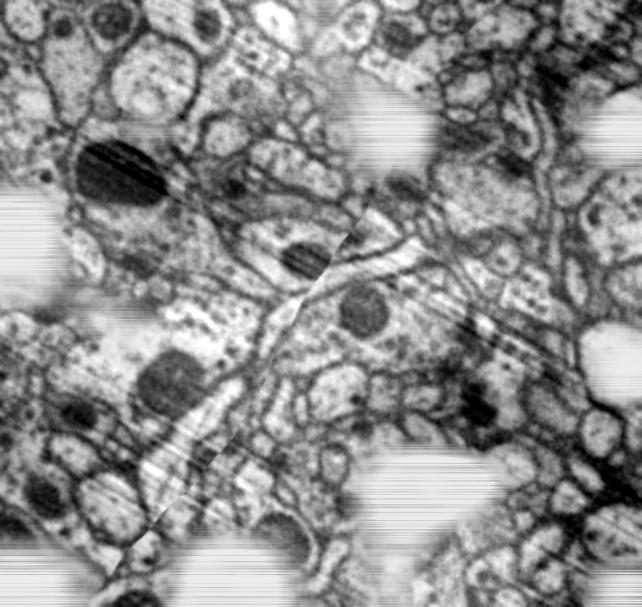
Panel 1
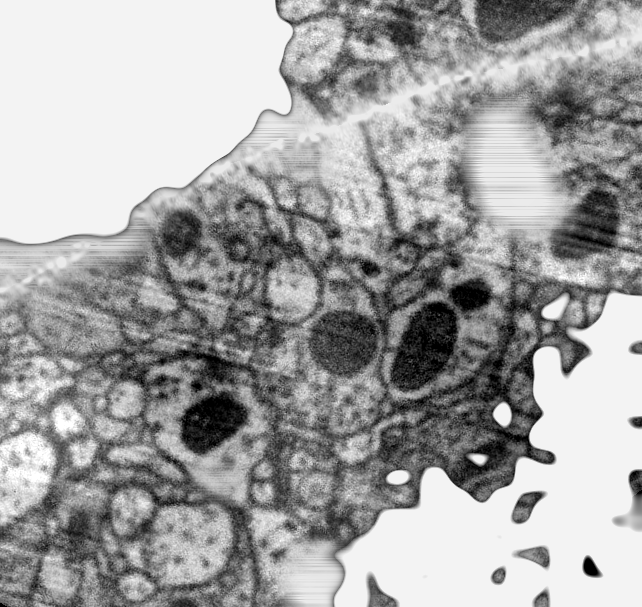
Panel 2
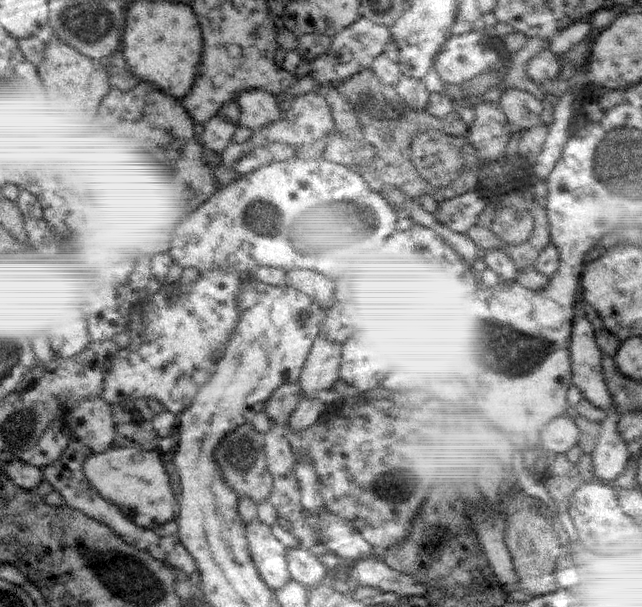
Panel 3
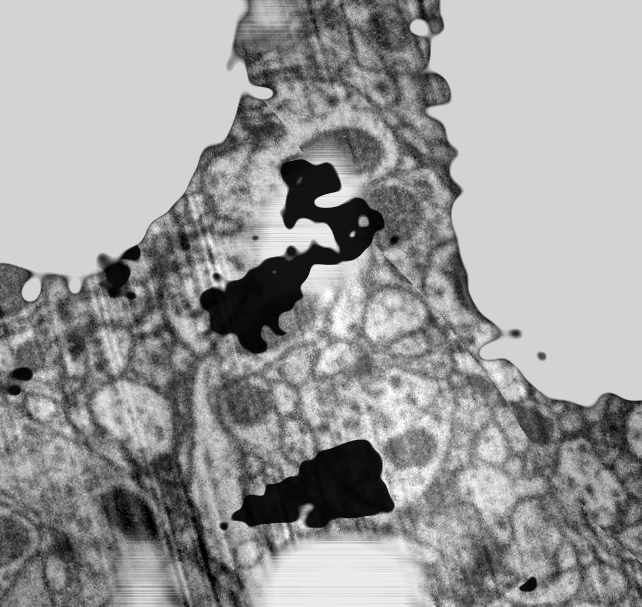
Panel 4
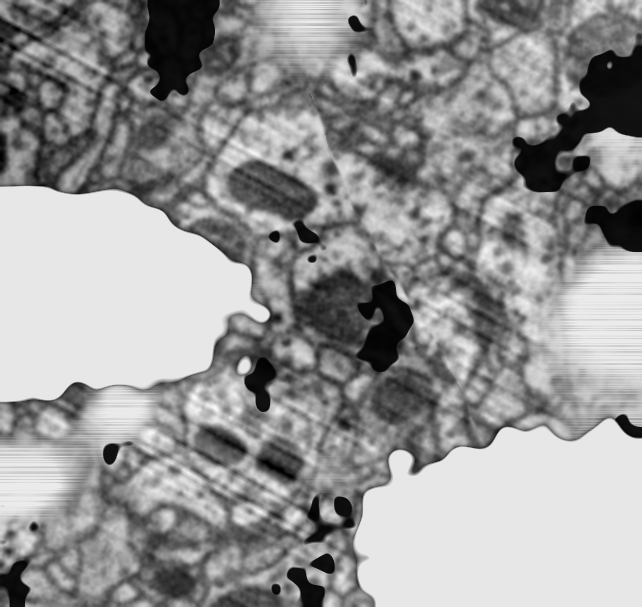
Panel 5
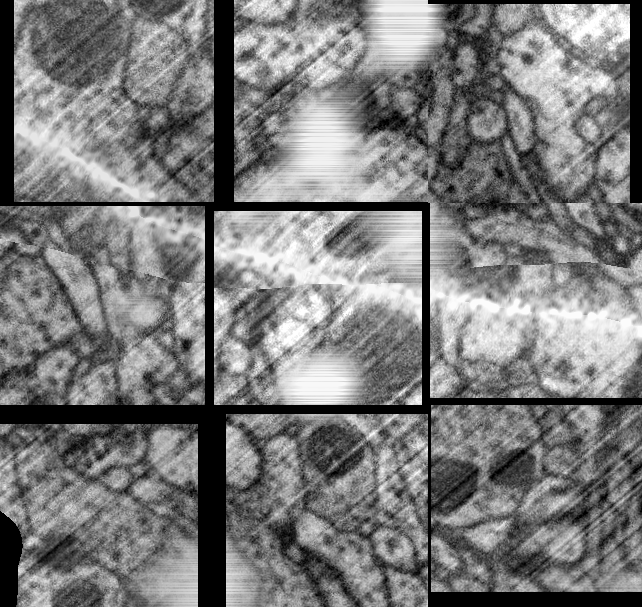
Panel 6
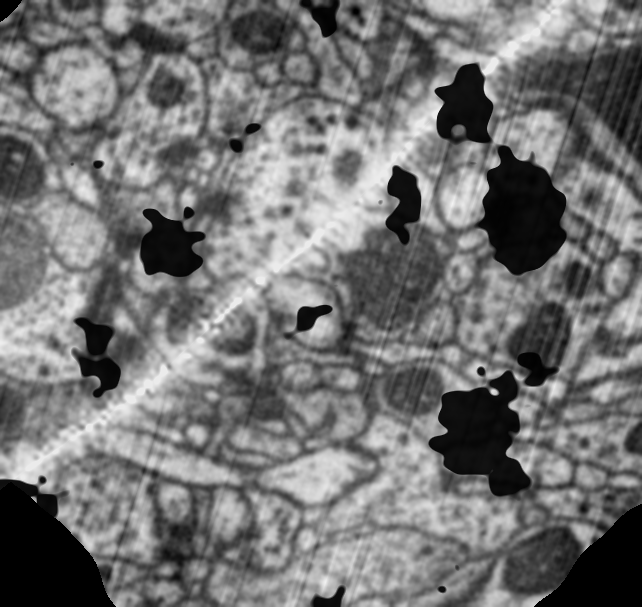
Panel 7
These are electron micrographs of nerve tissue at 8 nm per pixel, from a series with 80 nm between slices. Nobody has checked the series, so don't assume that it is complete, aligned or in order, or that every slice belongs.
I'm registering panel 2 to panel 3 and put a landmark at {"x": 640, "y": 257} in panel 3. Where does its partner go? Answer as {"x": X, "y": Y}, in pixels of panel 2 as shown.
{"x": 216, "y": 574}

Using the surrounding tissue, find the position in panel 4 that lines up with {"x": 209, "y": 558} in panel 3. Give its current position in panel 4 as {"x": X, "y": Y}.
{"x": 212, "y": 504}

